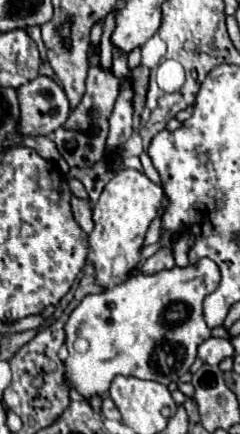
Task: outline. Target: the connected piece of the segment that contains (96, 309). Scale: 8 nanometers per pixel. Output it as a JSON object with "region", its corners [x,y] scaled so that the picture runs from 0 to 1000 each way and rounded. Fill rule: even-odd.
{"region":[[[825,597],[808,611],[717,615],[700,624],[658,624],[650,634],[600,634],[575,620],[475,666],[350,684],[292,721],[267,753],[292,809],[275,827],[275,878],[317,887],[350,919],[433,910],[475,864],[625,873],[683,887],[733,882],[792,855],[825,795],[875,776],[875,758],[842,726],[842,694],[908,652],[917,620],[900,606],[883,597]],[[700,712],[783,721],[783,730],[700,744],[683,730]]]}

